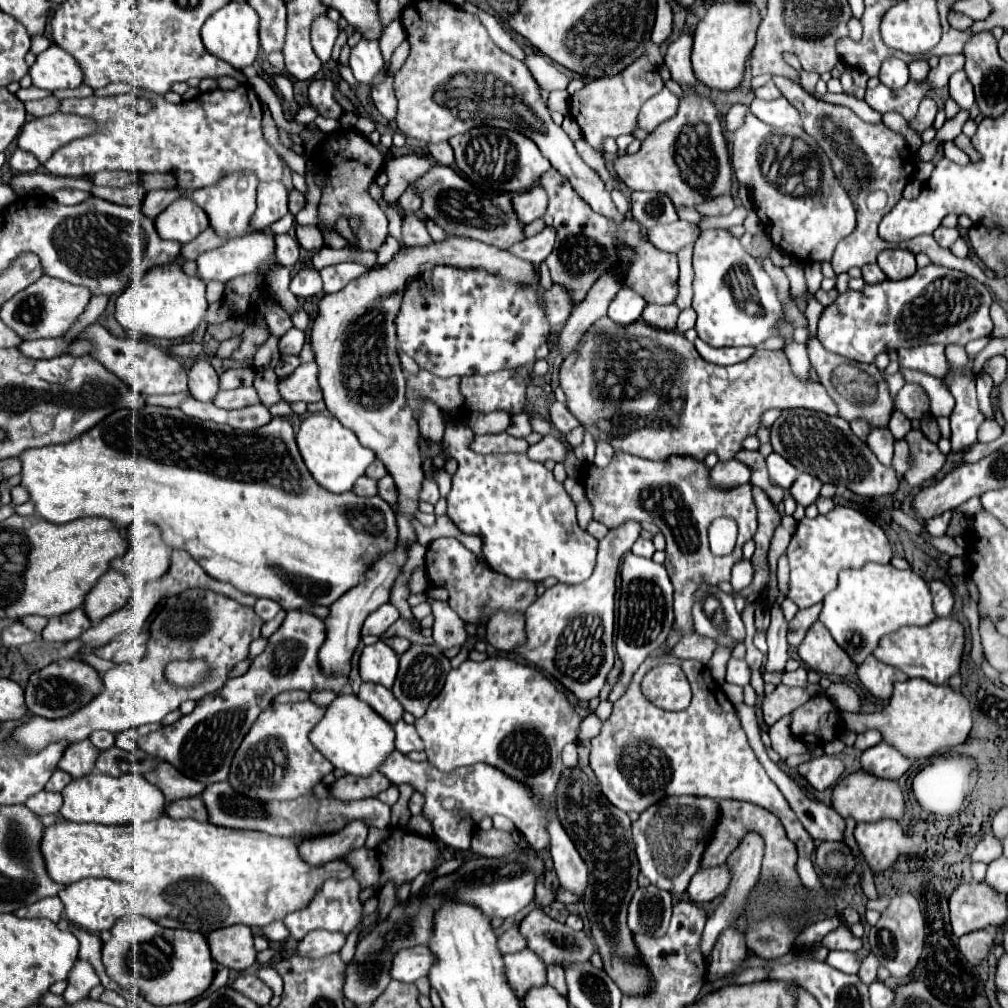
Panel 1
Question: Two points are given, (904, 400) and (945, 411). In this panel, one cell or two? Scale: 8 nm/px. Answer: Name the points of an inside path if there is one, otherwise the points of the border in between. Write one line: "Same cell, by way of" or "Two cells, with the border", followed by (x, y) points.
Two cells, with the border (906, 384), (914, 383), (920, 385), (925, 390), (925, 393), (929, 398), (929, 415)

